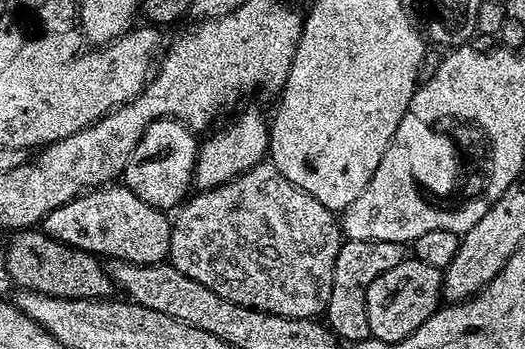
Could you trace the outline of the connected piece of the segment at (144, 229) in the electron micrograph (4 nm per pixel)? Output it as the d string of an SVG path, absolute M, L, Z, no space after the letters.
M113 183L90 189L62 203L62 207L54 207L54 211L44 217L42 229L55 241L101 259L129 261L135 265L159 265L171 251L172 224L165 210L142 203L142 199L138 199L138 195L134 195L127 185Z

